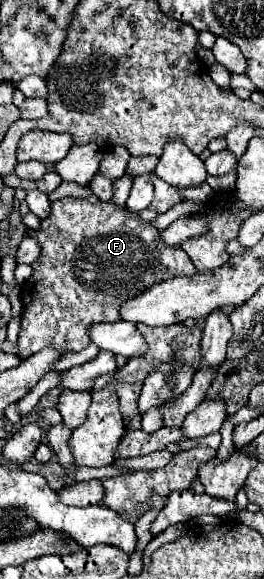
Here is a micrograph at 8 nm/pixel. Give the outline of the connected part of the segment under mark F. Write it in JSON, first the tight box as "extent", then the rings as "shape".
{"extent":[18,194,198,358],"shape":[[[94,194],[88,196],[88,198],[82,198],[82,200],[78,200],[78,198],[62,198],[62,200],[54,202],[54,204],[52,204],[52,216],[40,220],[40,230],[28,230],[28,236],[32,236],[32,238],[38,240],[40,256],[38,256],[38,260],[32,264],[32,270],[34,270],[34,272],[32,272],[32,278],[30,278],[30,280],[22,286],[22,290],[20,290],[20,300],[22,300],[22,304],[24,304],[24,312],[22,312],[22,328],[20,328],[20,336],[18,336],[18,350],[20,350],[20,356],[22,356],[22,358],[28,358],[30,354],[40,352],[40,350],[46,348],[46,346],[54,346],[54,348],[64,348],[64,350],[80,352],[80,350],[84,350],[84,348],[90,344],[90,340],[88,340],[88,328],[90,328],[92,324],[98,324],[98,322],[116,322],[116,320],[120,320],[118,310],[120,310],[120,304],[122,304],[122,302],[126,302],[128,298],[134,298],[134,296],[140,294],[142,290],[150,288],[152,284],[158,284],[158,282],[170,280],[170,278],[176,278],[176,276],[194,276],[194,274],[198,272],[196,266],[192,264],[192,260],[188,258],[188,254],[184,254],[184,250],[180,250],[178,246],[174,246],[174,248],[166,246],[166,244],[162,242],[162,238],[160,238],[160,232],[158,232],[156,228],[152,228],[150,224],[144,224],[144,222],[138,218],[136,212],[128,212],[126,208],[120,208],[120,206],[116,206],[116,204],[112,204],[112,202],[100,202]]]}

